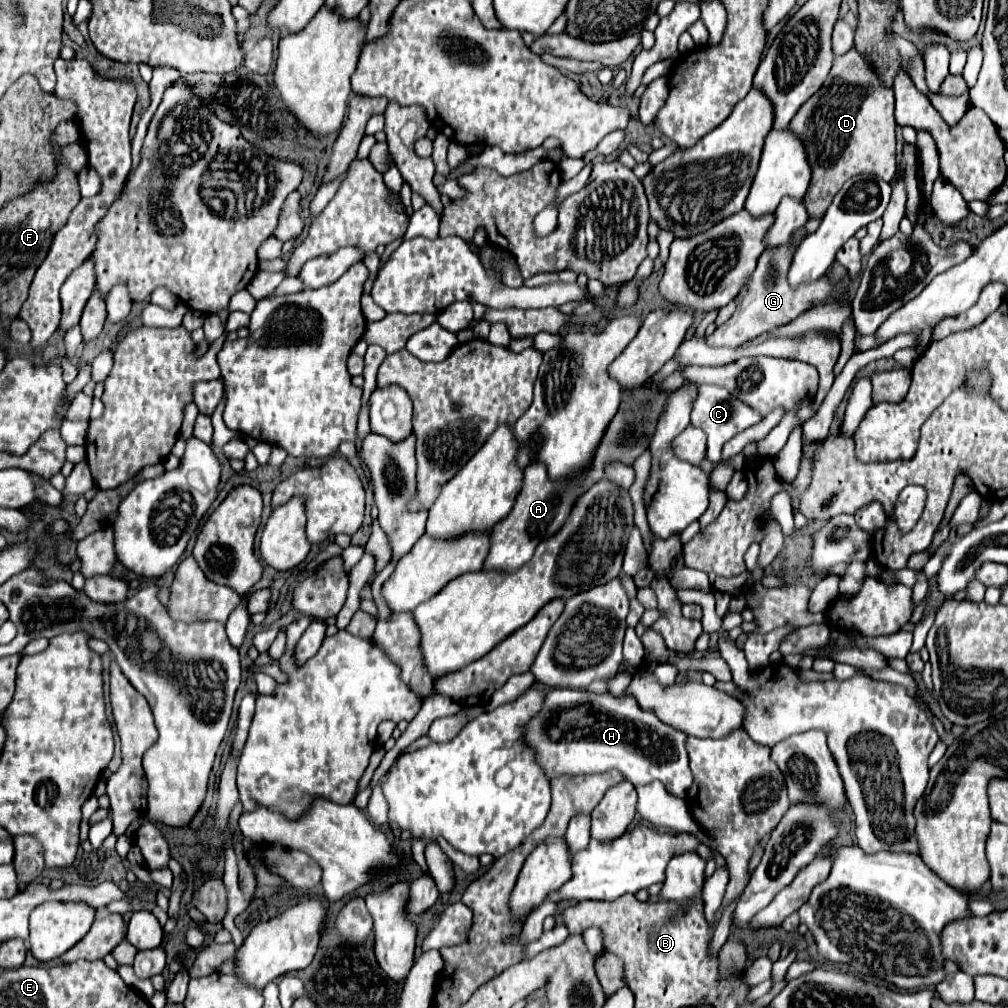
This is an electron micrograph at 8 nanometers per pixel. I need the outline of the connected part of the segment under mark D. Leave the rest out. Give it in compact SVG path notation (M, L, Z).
M850 49L846 55L836 57L832 71L826 83L816 91L794 115L790 121L790 129L800 135L806 145L808 161L812 167L812 183L806 191L804 203L810 217L822 217L830 207L834 195L840 187L858 173L872 173L884 181L892 181L896 177L896 121L894 121L894 91L888 89L878 73L870 67L870 63L856 51Z

